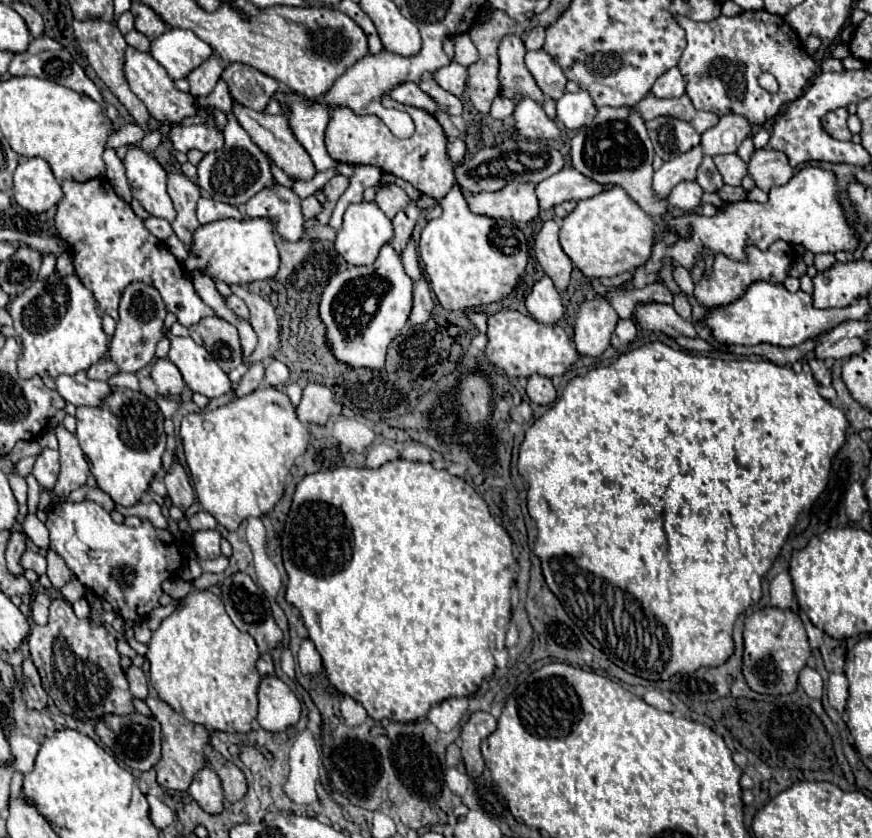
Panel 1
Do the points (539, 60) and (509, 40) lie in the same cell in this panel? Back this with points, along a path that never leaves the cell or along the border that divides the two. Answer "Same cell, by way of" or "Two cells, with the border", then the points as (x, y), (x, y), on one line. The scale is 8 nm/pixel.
Two cells, with the border (528, 51), (525, 54), (525, 66), (533, 75), (544, 97)

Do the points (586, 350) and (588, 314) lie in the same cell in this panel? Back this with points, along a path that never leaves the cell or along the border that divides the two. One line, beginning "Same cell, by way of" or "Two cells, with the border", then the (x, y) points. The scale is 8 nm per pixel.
Same cell, by way of (581, 334)

